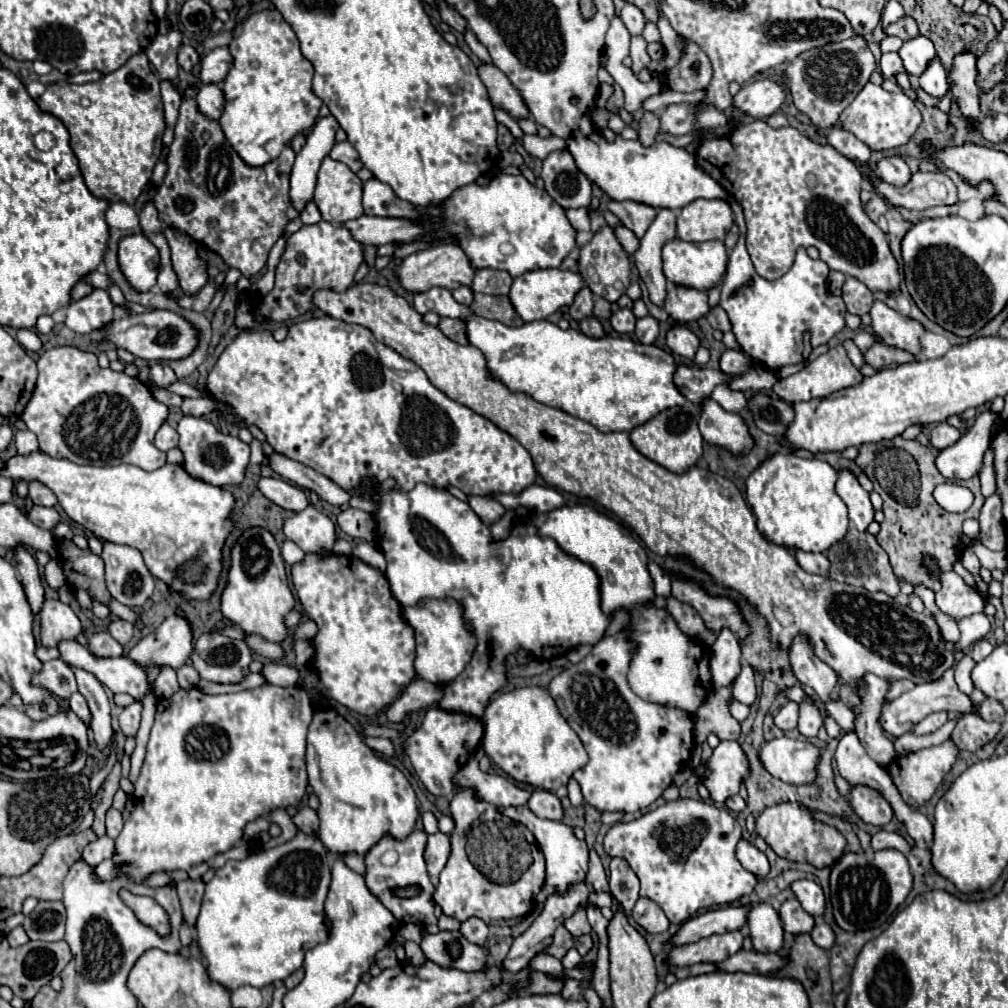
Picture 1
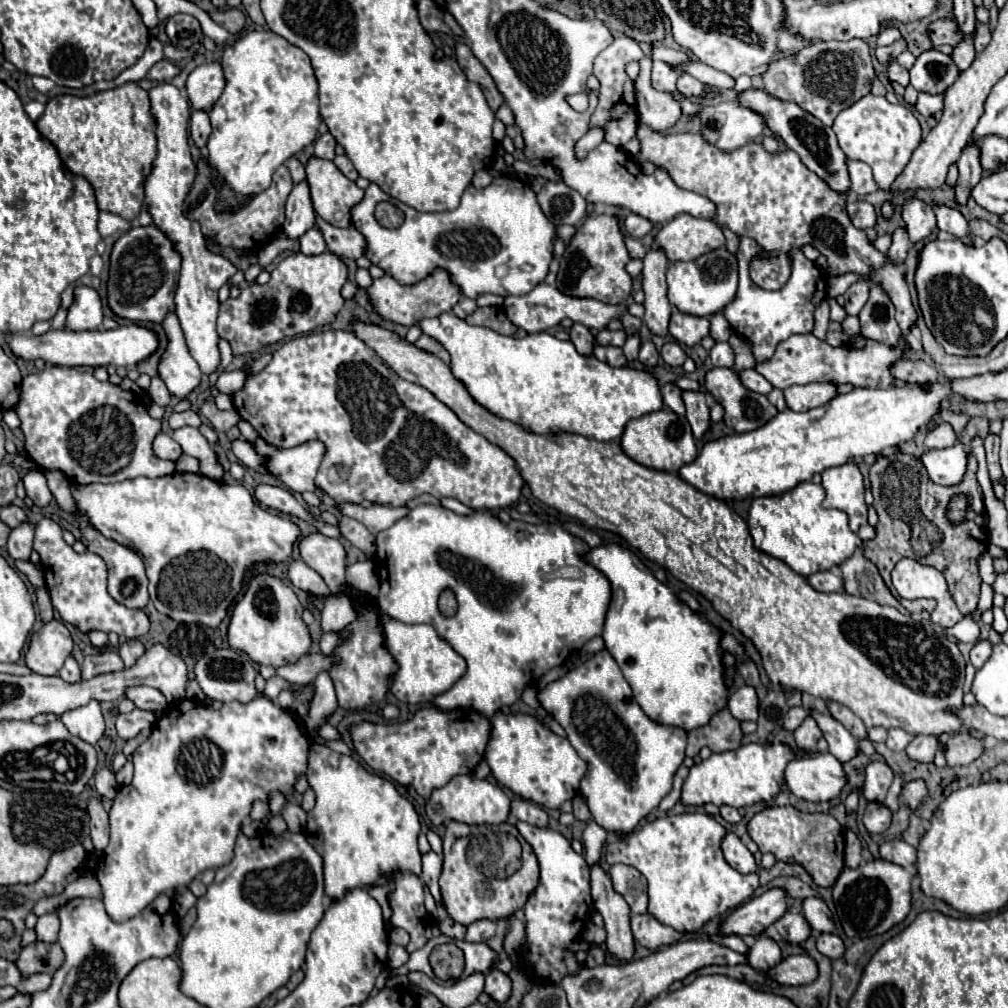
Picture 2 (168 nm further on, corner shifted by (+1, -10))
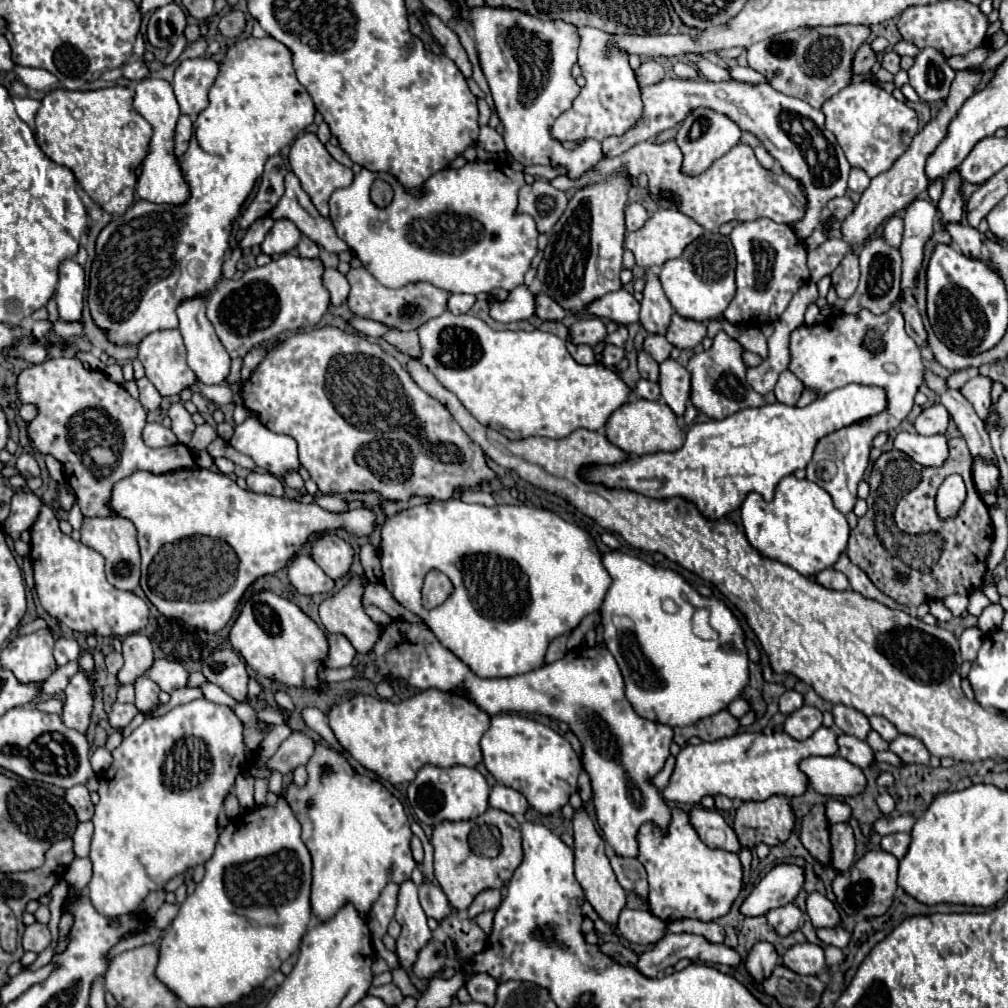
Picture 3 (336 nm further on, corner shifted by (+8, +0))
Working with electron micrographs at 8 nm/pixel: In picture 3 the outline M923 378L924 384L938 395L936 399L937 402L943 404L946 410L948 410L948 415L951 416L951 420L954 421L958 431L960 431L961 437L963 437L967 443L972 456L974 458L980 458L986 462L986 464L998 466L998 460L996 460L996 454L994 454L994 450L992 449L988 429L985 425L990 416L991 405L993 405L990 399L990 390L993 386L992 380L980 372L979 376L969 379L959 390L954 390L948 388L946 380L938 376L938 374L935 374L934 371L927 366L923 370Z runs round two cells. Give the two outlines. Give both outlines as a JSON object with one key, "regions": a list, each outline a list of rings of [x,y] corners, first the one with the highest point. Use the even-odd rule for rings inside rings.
{"regions":[[[[927,366],[923,370],[923,378],[924,384],[938,395],[937,402],[948,410],[948,415],[960,431],[972,456],[980,458],[986,464],[998,466],[985,422],[978,417],[972,404],[961,394],[960,389],[948,388],[946,380]]],[[[980,372],[979,376],[969,379],[968,382],[960,388],[961,394],[970,401],[978,417],[985,423],[988,421],[991,405],[993,405],[990,399],[992,384],[992,380]]]]}

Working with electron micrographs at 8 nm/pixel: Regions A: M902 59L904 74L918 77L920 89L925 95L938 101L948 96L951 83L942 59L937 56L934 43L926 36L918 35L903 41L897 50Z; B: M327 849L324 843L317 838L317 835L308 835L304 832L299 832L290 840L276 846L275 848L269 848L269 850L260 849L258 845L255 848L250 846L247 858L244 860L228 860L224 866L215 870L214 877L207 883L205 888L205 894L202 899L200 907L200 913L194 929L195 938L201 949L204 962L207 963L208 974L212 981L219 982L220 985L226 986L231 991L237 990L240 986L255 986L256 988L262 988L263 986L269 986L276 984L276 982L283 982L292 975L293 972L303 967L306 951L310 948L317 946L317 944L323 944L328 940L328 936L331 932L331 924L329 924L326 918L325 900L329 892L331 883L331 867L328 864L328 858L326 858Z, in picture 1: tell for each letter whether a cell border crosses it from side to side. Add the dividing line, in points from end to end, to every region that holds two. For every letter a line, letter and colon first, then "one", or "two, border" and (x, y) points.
A: two, border (936, 56), (927, 64), (918, 77)
B: one

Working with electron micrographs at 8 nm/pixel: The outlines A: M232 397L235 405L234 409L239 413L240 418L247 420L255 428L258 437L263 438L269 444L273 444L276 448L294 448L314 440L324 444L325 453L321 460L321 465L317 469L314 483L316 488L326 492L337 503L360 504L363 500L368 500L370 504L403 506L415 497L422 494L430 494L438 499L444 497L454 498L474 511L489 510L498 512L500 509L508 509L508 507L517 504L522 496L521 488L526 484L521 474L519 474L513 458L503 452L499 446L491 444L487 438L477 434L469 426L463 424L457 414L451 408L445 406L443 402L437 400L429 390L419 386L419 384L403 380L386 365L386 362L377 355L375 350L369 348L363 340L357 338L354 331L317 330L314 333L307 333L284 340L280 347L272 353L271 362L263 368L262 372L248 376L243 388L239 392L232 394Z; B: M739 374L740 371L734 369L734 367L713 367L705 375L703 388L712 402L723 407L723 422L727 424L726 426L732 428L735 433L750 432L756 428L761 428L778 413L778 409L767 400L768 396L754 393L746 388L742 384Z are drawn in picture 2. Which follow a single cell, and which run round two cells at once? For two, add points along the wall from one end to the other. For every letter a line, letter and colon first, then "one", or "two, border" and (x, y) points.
A: one
B: one

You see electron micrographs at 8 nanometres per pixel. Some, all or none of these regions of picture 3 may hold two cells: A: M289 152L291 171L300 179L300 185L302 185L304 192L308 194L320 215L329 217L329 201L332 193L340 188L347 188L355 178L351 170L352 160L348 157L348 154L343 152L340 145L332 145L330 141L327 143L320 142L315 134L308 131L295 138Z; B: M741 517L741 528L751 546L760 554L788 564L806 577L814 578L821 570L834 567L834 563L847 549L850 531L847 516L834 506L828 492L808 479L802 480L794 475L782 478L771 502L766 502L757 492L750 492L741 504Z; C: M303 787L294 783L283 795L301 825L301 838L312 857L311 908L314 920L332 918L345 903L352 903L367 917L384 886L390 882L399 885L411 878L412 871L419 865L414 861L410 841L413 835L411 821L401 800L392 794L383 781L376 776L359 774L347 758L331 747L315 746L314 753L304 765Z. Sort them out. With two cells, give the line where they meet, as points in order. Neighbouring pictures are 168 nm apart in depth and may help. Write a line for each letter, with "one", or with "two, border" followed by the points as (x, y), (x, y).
A: two, border (325, 143), (325, 149), (339, 163), (350, 168)
B: one
C: one

